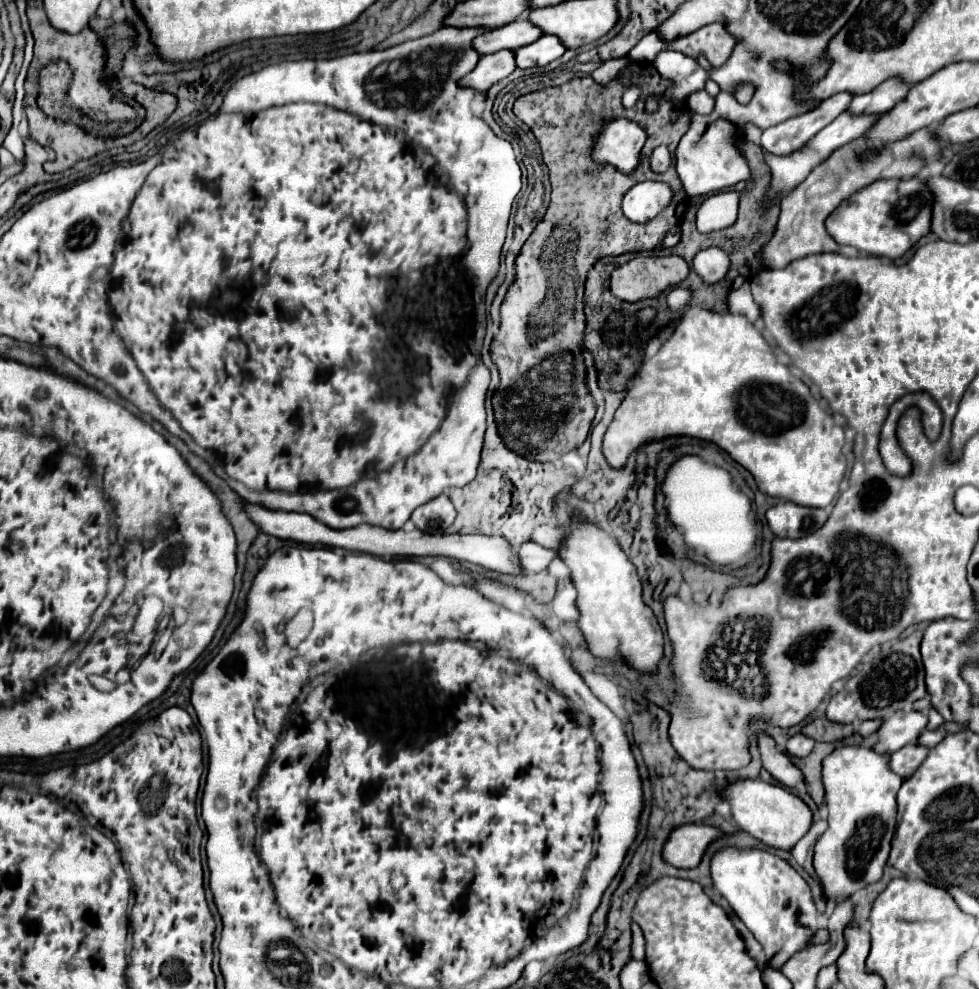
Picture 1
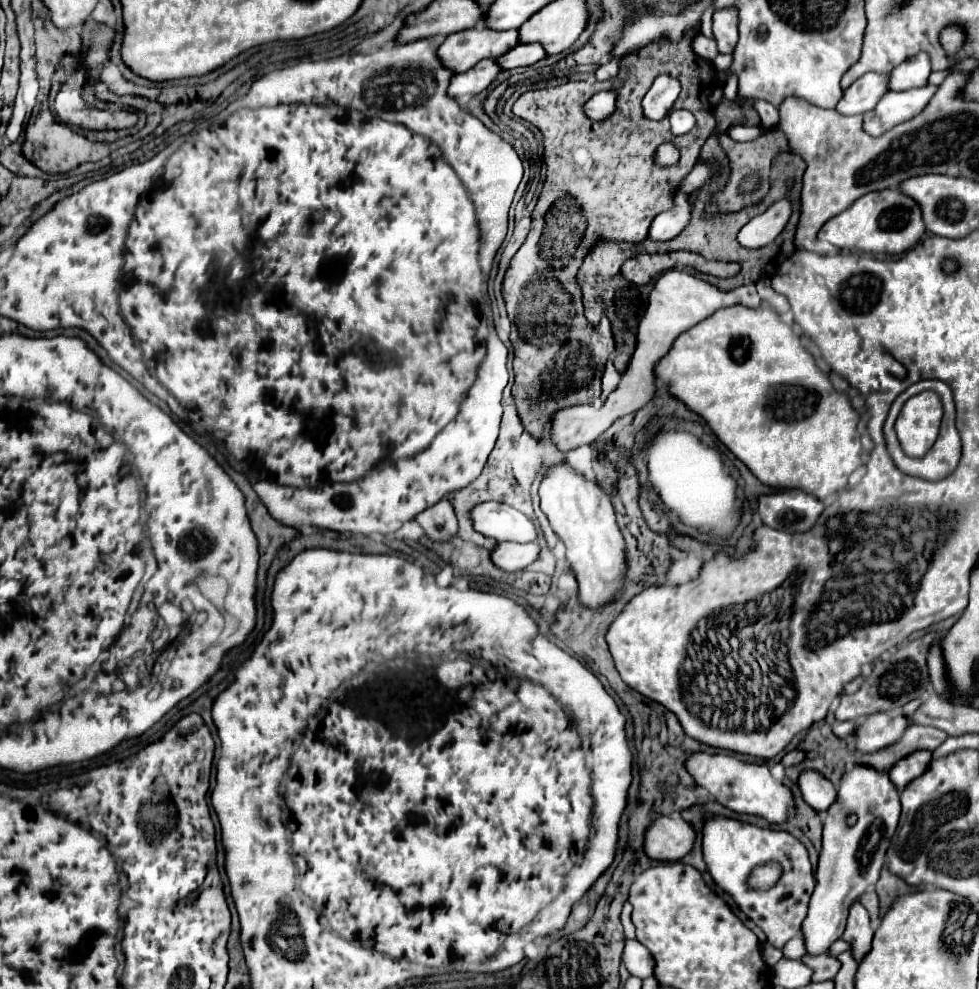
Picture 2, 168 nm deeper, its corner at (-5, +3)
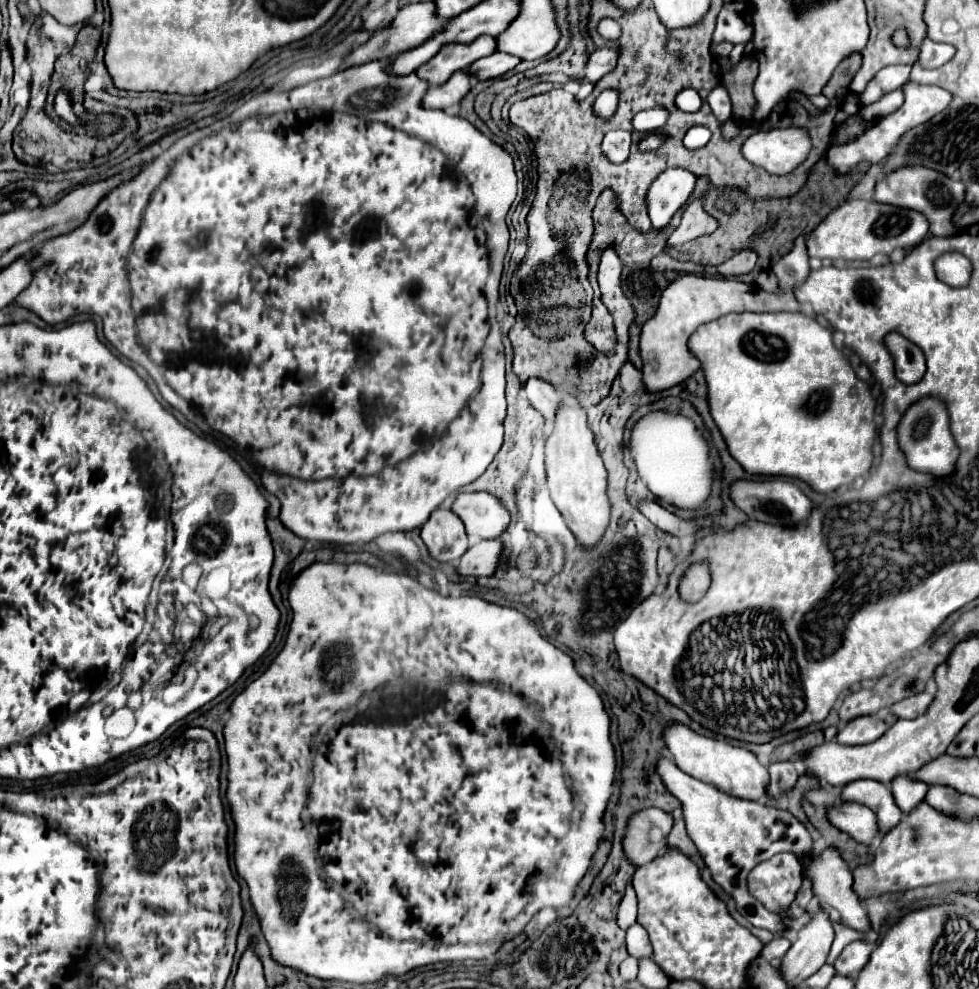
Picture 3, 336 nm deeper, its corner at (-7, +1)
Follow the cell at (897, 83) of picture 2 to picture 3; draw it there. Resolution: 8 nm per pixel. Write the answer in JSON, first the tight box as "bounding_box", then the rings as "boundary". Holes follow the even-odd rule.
{"bounding_box":[919,39,955,69],"boundary":[[[925,39],[921,45],[919,63],[923,69],[937,69],[937,67],[945,65],[953,55],[955,55],[955,49],[951,45],[943,45],[943,43]]]}

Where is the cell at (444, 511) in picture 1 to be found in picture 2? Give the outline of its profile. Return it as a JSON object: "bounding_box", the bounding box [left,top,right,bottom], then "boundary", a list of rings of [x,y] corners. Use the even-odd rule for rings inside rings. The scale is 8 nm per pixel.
{"bounding_box":[415,499,457,543],"boundary":[[[447,499],[435,503],[427,511],[419,513],[415,519],[431,541],[443,543],[443,541],[449,541],[451,537],[455,537],[455,533],[457,533],[457,517],[455,517],[453,505]]]}

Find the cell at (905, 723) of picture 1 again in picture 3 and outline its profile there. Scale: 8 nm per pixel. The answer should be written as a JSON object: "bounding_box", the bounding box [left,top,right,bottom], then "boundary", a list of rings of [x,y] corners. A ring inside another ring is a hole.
{"bounding_box":[837,715,887,745],"boundary":[[[865,715],[865,717],[857,717],[851,723],[847,723],[845,727],[841,727],[839,735],[837,735],[837,743],[867,745],[867,743],[877,741],[885,731],[887,731],[887,725],[879,717]]]}

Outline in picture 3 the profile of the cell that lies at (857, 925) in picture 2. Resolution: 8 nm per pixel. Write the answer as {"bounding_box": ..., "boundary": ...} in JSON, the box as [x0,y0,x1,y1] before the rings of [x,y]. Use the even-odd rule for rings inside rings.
{"bounding_box":[805,849,871,933],"boundary":[[[825,849],[819,855],[811,855],[809,863],[805,865],[805,873],[811,877],[813,881],[813,891],[815,897],[819,901],[819,905],[831,915],[833,923],[843,923],[855,931],[867,933],[871,929],[871,921],[867,917],[867,911],[861,905],[859,895],[853,889],[853,875],[849,865],[839,857],[839,853],[835,849]]]}

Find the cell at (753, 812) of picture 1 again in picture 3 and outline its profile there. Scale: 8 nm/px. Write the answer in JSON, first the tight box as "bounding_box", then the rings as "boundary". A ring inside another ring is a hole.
{"bounding_box":[665,725,769,801],"boundary":[[[683,725],[669,727],[669,731],[665,735],[665,743],[673,755],[675,765],[683,773],[687,773],[703,783],[711,783],[719,791],[733,795],[733,797],[739,797],[739,799],[763,801],[767,797],[769,771],[765,765],[759,763],[759,759],[751,751],[747,751],[743,747],[733,747],[725,741],[697,735],[695,731],[691,731],[689,727],[683,727]]]}

